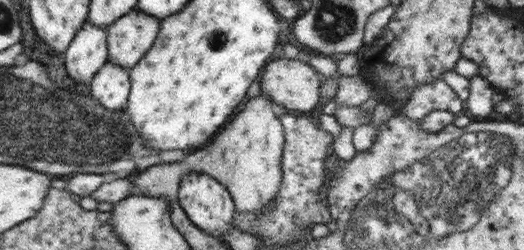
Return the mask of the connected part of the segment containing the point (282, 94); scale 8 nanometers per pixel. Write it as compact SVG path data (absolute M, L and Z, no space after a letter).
M278 57L265 69L261 77L262 95L286 109L302 112L314 109L320 99L318 75L308 67L302 58L288 59Z

